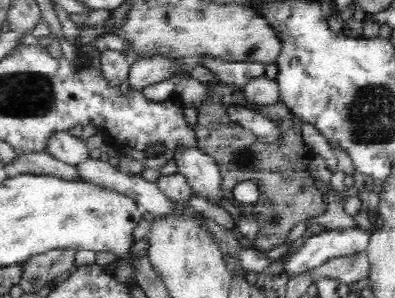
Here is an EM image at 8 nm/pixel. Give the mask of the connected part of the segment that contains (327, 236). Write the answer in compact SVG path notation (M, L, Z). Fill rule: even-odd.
M358 226L344 230L325 230L321 234L316 234L304 242L302 248L287 260L286 275L291 279L302 272L322 266L330 258L366 252L369 236Z

